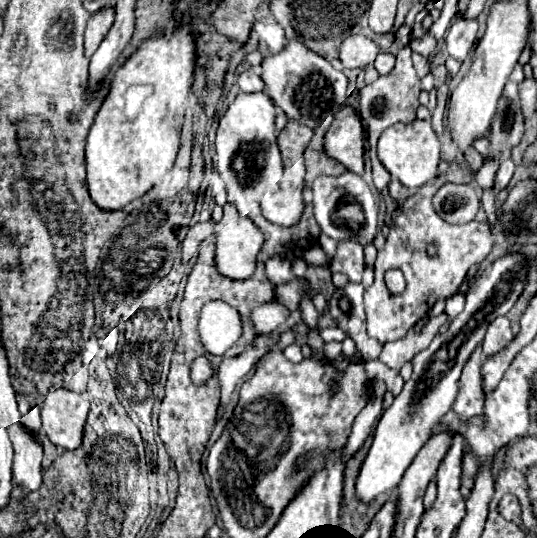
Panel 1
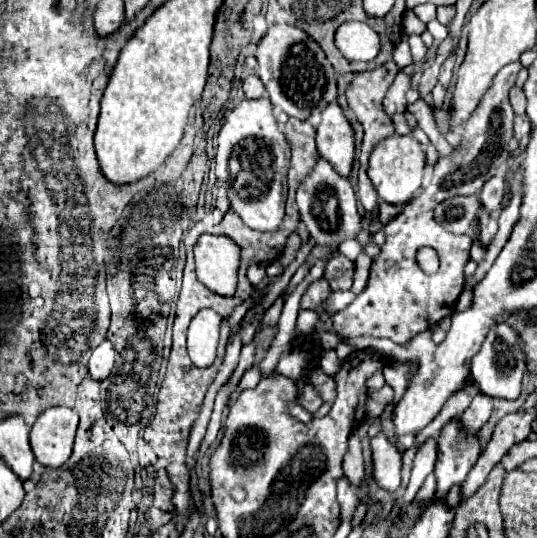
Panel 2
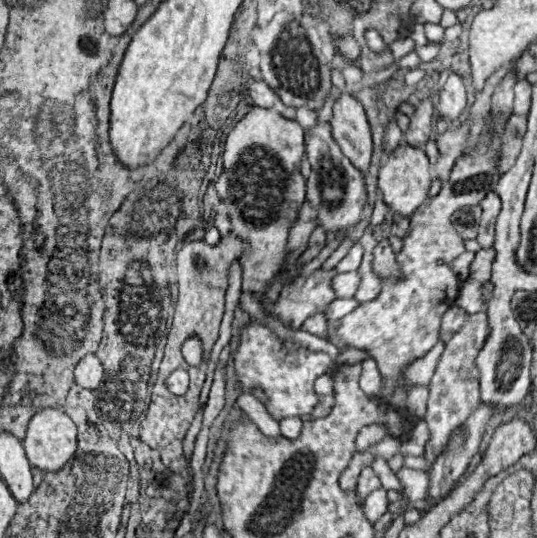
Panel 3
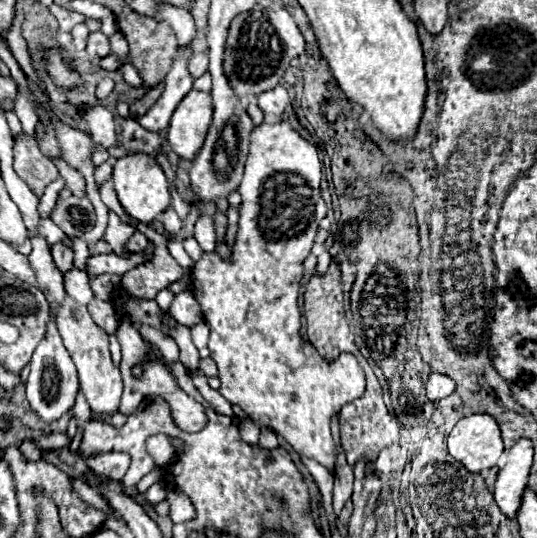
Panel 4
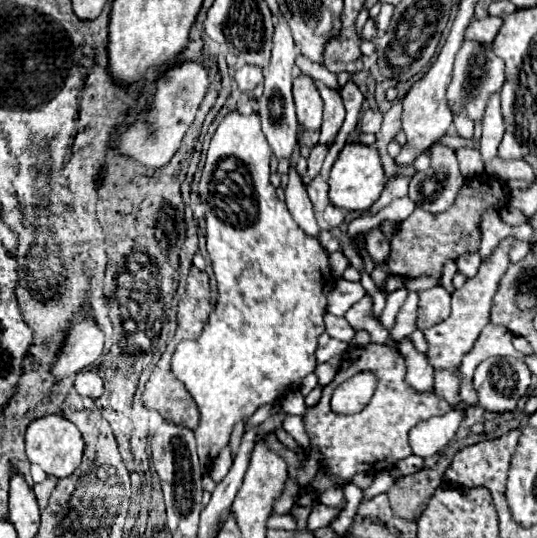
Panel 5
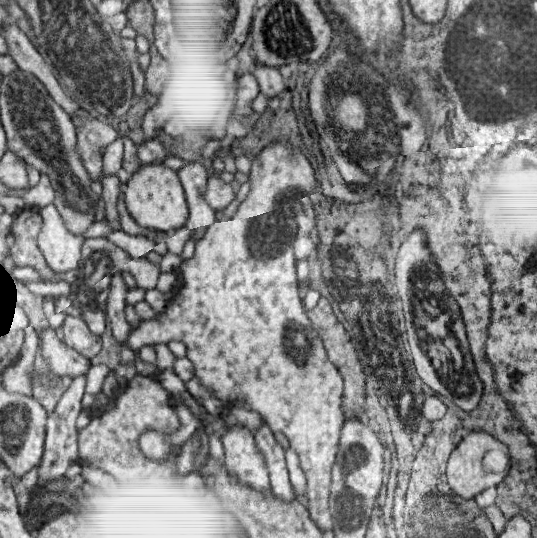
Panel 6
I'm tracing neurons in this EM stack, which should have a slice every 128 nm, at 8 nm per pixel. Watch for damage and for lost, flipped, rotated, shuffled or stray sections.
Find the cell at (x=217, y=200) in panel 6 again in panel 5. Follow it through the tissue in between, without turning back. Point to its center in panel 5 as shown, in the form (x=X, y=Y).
(x=315, y=161)

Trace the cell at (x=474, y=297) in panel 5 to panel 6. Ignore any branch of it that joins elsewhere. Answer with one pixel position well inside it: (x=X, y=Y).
(x=64, y=362)

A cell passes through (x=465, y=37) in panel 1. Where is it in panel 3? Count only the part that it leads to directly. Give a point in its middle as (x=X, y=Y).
(x=453, y=100)

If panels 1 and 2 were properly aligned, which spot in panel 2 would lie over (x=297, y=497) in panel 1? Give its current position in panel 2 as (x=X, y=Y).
(x=294, y=507)

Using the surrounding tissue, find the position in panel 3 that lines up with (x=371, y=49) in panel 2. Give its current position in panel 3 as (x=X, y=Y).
(x=375, y=44)

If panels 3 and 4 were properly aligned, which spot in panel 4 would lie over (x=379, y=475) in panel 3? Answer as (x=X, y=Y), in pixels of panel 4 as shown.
(x=168, y=460)

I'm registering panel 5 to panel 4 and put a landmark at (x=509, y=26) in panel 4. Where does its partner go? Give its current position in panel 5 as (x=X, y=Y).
(x=11, y=28)

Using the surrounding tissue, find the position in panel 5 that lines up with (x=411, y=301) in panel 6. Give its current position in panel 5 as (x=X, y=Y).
(x=98, y=284)

